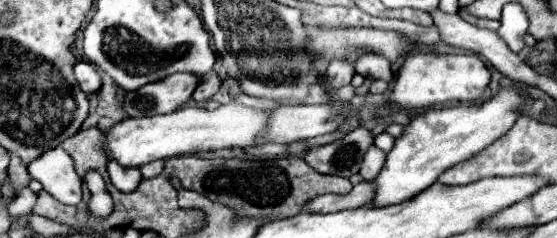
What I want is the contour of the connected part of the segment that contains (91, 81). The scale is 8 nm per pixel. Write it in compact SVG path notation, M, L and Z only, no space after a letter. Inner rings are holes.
M78 61L74 65L74 75L78 79L78 85L80 89L90 95L90 93L96 93L100 89L100 75L96 71L96 67L92 63L86 63L86 61Z

